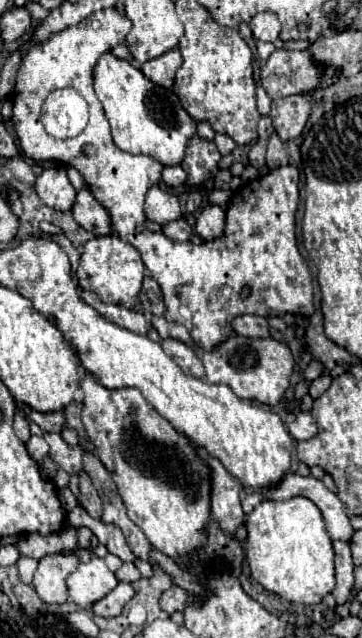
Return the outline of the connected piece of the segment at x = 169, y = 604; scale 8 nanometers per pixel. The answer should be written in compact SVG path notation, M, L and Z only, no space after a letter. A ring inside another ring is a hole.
M177 585L167 589L159 599L159 607L169 615L175 613L175 611L183 611L185 605L187 605L187 591L177 587Z

